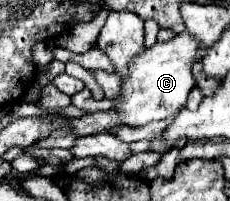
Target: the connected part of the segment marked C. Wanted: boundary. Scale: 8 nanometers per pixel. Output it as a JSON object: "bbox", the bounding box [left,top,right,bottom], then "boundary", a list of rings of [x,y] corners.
{"bbox":[113,32,203,126],"boundary":[[[185,32],[177,34],[175,40],[165,44],[155,44],[153,48],[143,50],[141,54],[133,56],[133,60],[127,66],[127,74],[121,74],[123,88],[113,98],[113,112],[121,120],[123,126],[145,126],[153,120],[165,120],[167,116],[175,114],[179,108],[185,106],[187,94],[195,86],[195,80],[191,76],[191,66],[195,60],[201,60],[203,52],[199,50],[199,44],[193,36]]]}

